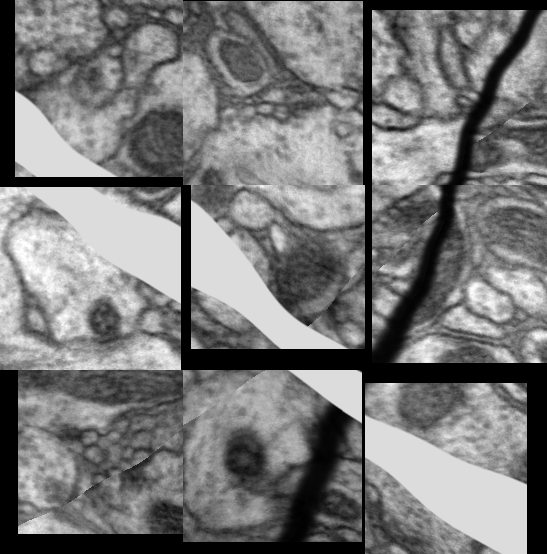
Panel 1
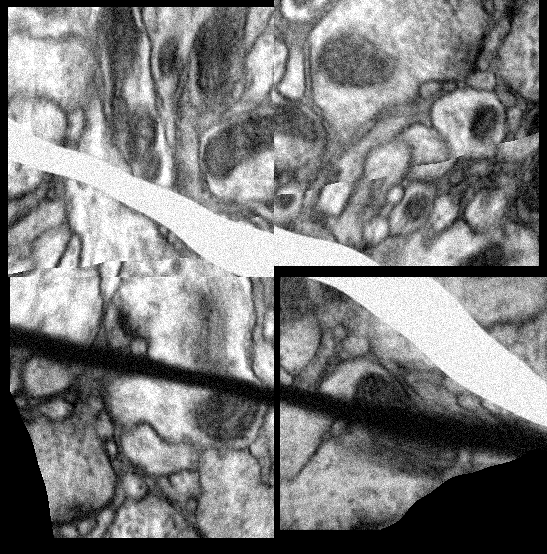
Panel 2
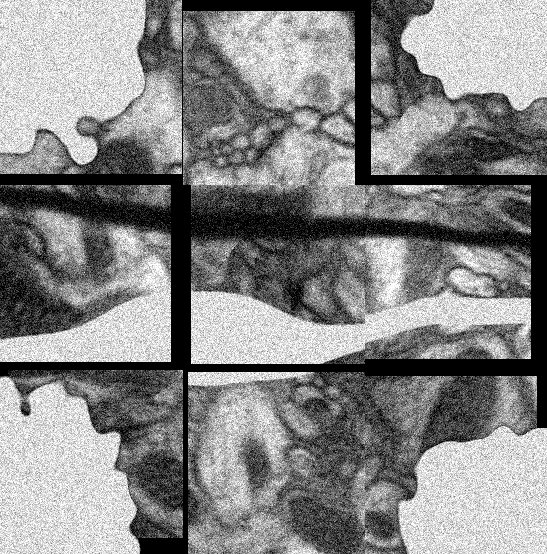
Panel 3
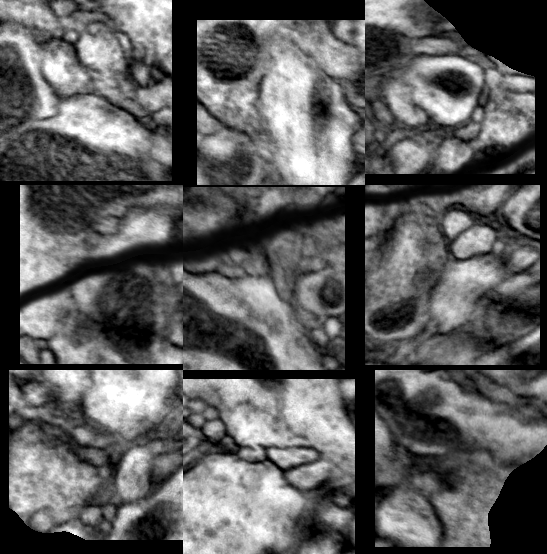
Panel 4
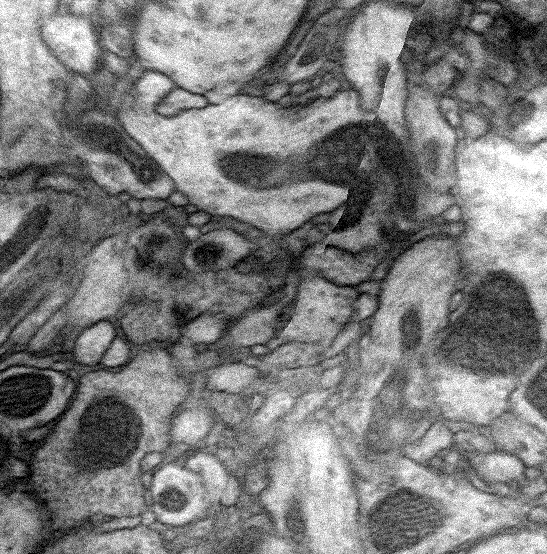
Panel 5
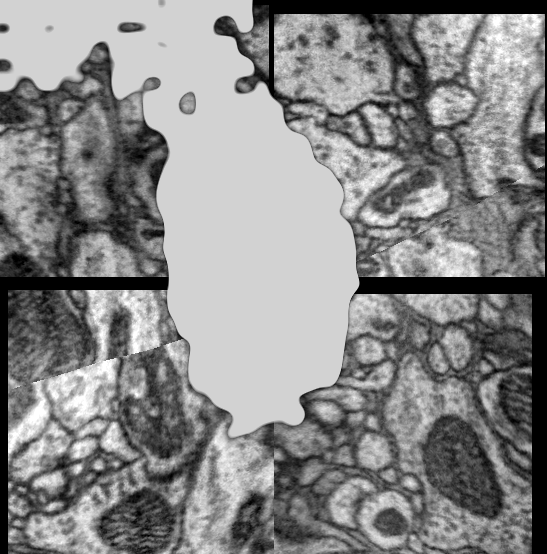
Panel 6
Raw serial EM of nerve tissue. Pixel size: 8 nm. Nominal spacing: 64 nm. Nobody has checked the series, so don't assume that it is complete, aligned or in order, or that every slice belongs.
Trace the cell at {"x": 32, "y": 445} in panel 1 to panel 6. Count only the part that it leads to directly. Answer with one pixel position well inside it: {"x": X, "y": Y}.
{"x": 55, "y": 482}

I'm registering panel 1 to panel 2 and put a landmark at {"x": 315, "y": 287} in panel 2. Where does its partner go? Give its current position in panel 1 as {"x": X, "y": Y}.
{"x": 311, "y": 308}

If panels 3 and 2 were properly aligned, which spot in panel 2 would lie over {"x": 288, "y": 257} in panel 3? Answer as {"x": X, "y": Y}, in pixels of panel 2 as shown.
{"x": 317, "y": 307}

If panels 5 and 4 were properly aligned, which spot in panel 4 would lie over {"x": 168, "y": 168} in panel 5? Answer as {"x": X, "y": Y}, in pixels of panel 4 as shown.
{"x": 333, "y": 401}

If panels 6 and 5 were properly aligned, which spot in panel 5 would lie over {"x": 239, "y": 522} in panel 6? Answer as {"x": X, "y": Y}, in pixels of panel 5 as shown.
{"x": 305, "y": 537}

